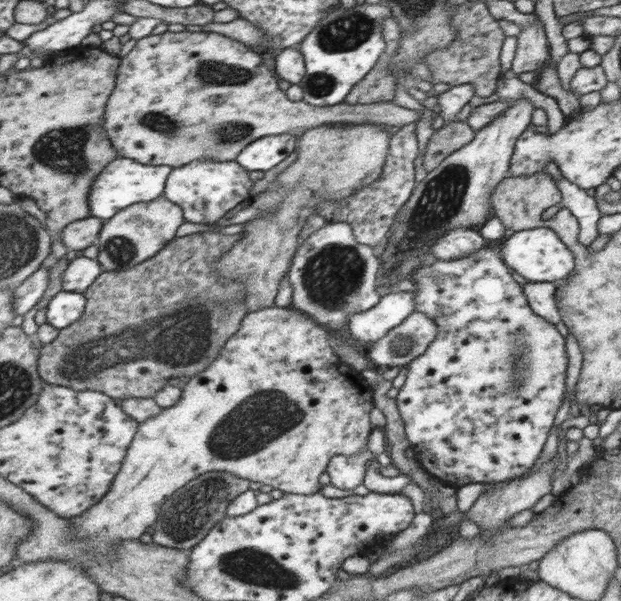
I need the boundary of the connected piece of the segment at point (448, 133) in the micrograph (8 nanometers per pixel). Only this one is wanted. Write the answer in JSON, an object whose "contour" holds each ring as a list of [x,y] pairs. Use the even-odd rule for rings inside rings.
{"contour":[[[461,121],[447,122],[435,132],[433,130],[421,158],[425,172],[431,172],[445,157],[469,144],[473,136],[474,131]]]}

